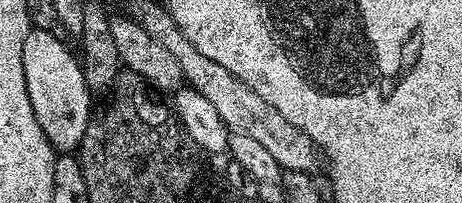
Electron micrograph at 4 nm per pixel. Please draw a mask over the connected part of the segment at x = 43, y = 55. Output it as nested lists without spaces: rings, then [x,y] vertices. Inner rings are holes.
[[[31,28],[24,39],[21,59],[24,61],[25,85],[36,114],[36,121],[53,148],[60,153],[77,150],[92,120],[90,90],[83,77],[81,62],[47,29]]]

